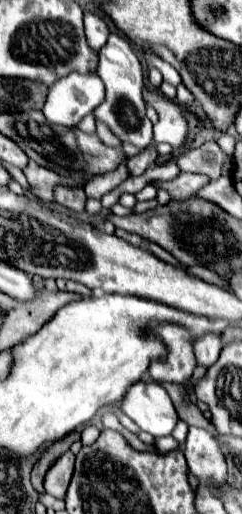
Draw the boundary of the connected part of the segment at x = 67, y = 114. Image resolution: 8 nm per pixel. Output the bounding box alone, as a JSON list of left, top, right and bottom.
[43,71,105,127]

